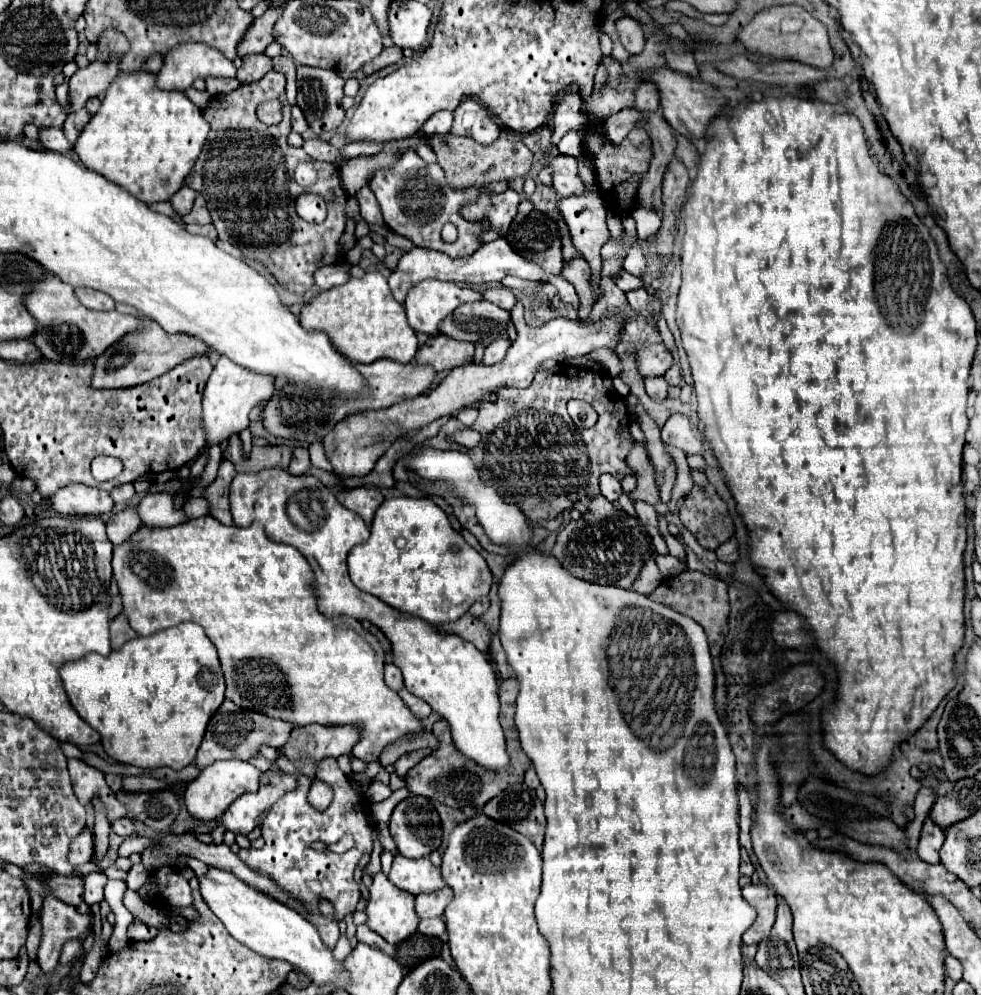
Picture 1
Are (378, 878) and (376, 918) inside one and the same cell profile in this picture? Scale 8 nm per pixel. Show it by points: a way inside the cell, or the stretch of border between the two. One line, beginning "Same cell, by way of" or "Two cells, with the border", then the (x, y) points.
Same cell, by way of (384, 903)

